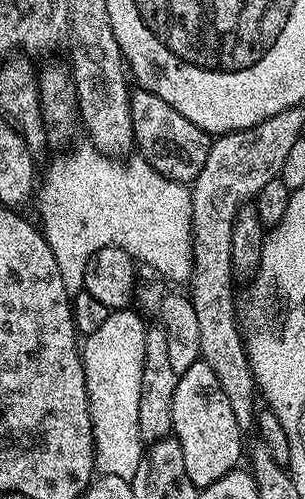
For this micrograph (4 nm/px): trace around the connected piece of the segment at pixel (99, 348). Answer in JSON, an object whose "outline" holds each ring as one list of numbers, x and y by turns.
{"outline":[[137,309,116,310,96,332,85,335,80,346,92,416,94,468,98,474,132,479,136,468,140,468,144,449,140,436,140,372,144,372,146,327]]}

